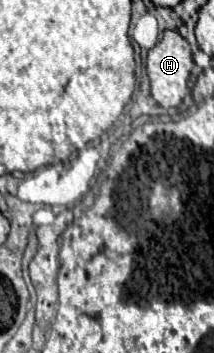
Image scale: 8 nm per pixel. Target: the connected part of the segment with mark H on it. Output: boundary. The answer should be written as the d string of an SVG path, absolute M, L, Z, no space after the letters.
M165 30L163 38L157 42L155 48L149 50L147 56L147 74L151 82L151 96L163 106L163 108L175 108L181 104L183 96L189 92L187 90L187 80L191 76L195 62L191 54L189 42L175 30Z

